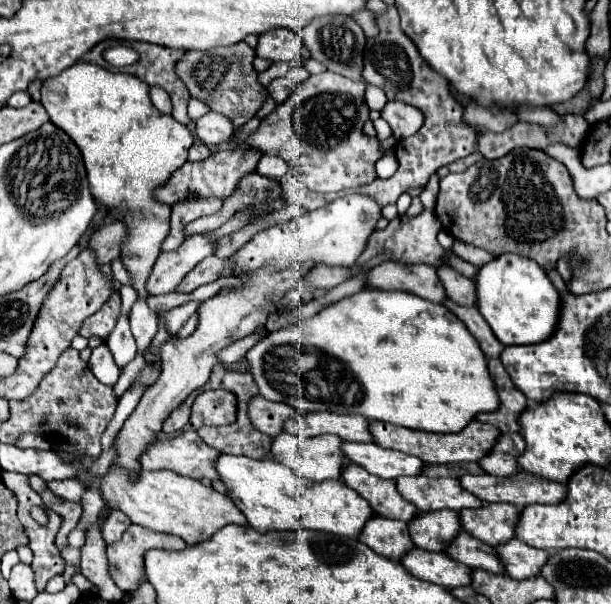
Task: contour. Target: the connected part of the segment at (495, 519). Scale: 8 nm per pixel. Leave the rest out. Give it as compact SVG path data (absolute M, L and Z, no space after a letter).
M487 503L479 509L461 509L459 523L475 539L487 545L499 545L515 535L519 509L511 503Z

